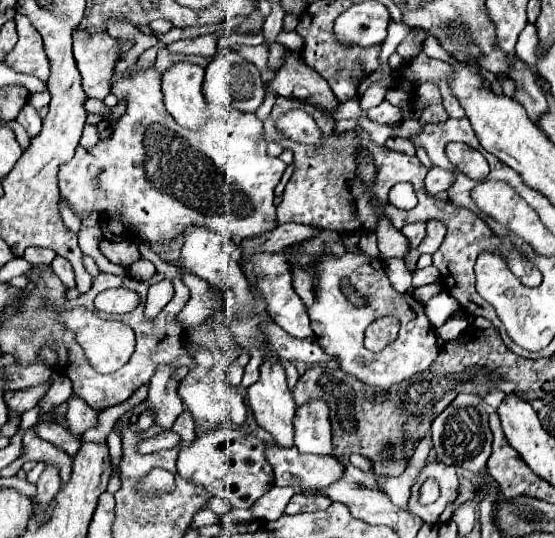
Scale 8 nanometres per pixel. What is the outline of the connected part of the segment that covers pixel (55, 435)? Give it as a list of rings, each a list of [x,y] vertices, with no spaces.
[[[41,422],[41,424],[37,424],[35,432],[37,432],[43,440],[47,440],[47,442],[55,444],[57,448],[65,450],[69,456],[75,456],[77,450],[79,450],[79,446],[81,446],[79,438],[71,436],[71,434],[69,434],[63,426],[59,426],[57,422]]]

